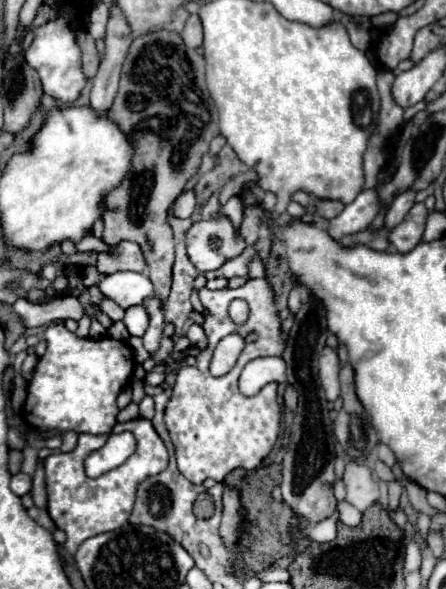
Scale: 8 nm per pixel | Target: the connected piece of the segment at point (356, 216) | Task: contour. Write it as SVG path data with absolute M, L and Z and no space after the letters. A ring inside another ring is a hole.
M362 190L354 202L346 204L346 208L328 222L326 230L334 240L342 240L342 236L366 230L378 212L380 200L376 190Z

